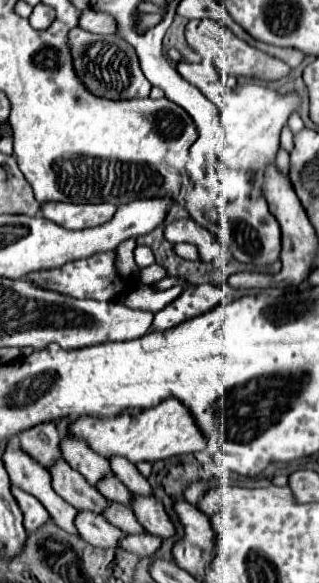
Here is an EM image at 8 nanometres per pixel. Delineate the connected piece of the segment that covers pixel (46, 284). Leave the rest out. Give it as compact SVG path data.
M106 251L102 255L90 255L90 259L78 259L74 263L66 263L58 269L50 271L36 271L26 277L36 287L58 291L62 295L70 295L74 299L96 299L96 301L116 301L126 295L130 289L136 287L138 279L122 277L116 271L116 251Z

